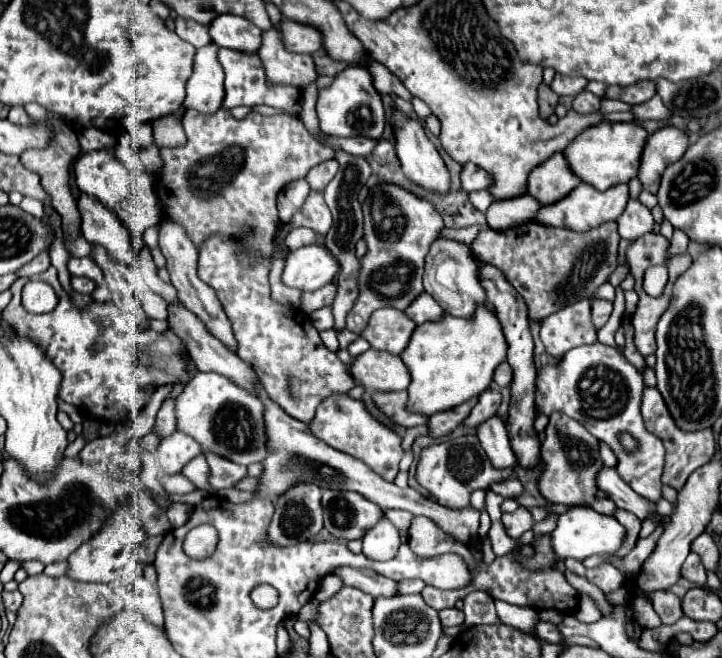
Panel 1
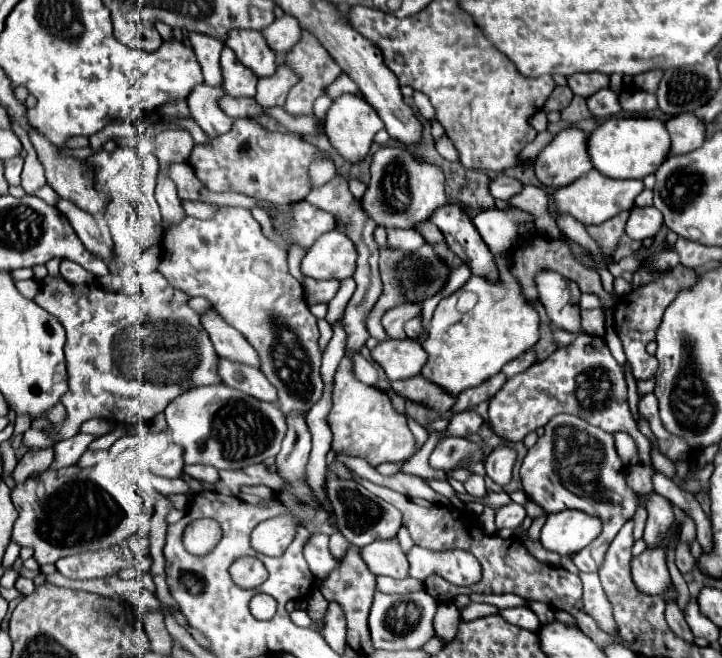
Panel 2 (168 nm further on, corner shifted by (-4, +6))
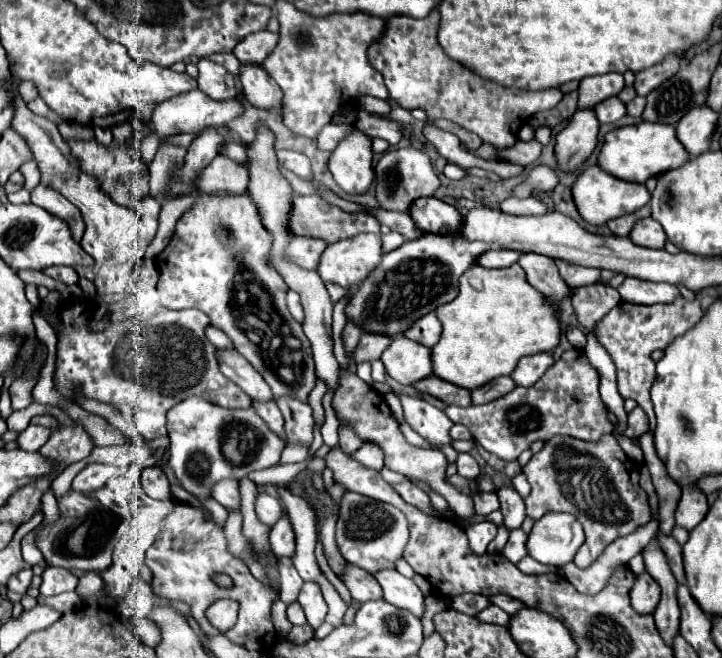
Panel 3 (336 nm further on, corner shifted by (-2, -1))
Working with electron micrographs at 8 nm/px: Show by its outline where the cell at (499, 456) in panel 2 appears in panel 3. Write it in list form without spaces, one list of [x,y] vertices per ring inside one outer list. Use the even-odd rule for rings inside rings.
[[[510,486],[498,488],[498,498],[500,498],[500,512],[504,516],[504,526],[508,530],[516,530],[522,526],[526,518],[526,508],[524,500],[518,496],[518,492]]]

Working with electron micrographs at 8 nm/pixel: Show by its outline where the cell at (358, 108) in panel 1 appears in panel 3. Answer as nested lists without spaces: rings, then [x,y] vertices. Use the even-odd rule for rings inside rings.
[[[358,128],[330,156],[330,172],[346,194],[366,194],[374,180],[370,138]]]

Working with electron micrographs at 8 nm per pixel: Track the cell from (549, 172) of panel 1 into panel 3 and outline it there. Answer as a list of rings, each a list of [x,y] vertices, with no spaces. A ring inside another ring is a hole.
[[[592,108],[578,110],[556,136],[556,158],[562,170],[576,170],[598,144],[600,122]]]

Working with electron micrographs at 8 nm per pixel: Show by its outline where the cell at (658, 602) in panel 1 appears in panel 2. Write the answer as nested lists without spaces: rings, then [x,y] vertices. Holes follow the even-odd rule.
[[[668,601],[666,603],[666,621],[668,621],[668,625],[670,625],[670,629],[678,635],[678,637],[682,637],[684,641],[694,641],[694,635],[690,633],[690,627],[686,625],[686,621],[684,621],[684,617],[682,617],[682,613],[680,613],[680,609],[678,609],[678,605],[676,605],[676,601]]]

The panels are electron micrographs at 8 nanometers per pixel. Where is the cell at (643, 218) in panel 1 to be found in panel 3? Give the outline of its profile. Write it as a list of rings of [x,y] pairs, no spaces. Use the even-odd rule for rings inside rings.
[[[644,218],[636,222],[636,226],[630,232],[630,238],[634,244],[640,244],[644,248],[664,248],[666,244],[664,228],[652,218]]]

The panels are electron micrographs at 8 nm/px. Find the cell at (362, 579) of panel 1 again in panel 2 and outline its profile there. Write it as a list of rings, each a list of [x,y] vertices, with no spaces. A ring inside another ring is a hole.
[[[314,533],[314,537],[306,543],[306,561],[316,579],[326,579],[332,571],[342,567],[342,557],[334,557],[328,549],[328,535],[320,533]]]

